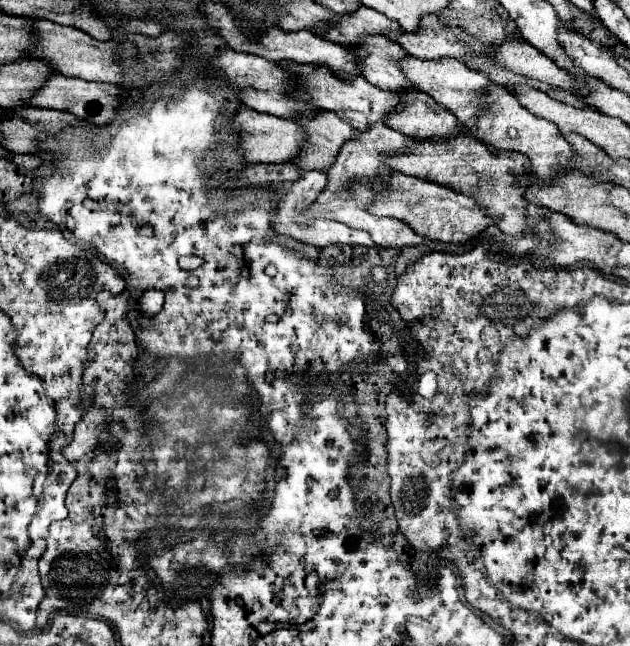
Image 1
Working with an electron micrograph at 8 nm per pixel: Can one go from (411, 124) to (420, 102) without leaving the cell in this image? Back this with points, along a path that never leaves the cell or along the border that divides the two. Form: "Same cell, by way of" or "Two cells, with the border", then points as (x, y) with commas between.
Same cell, by way of (421, 116)

